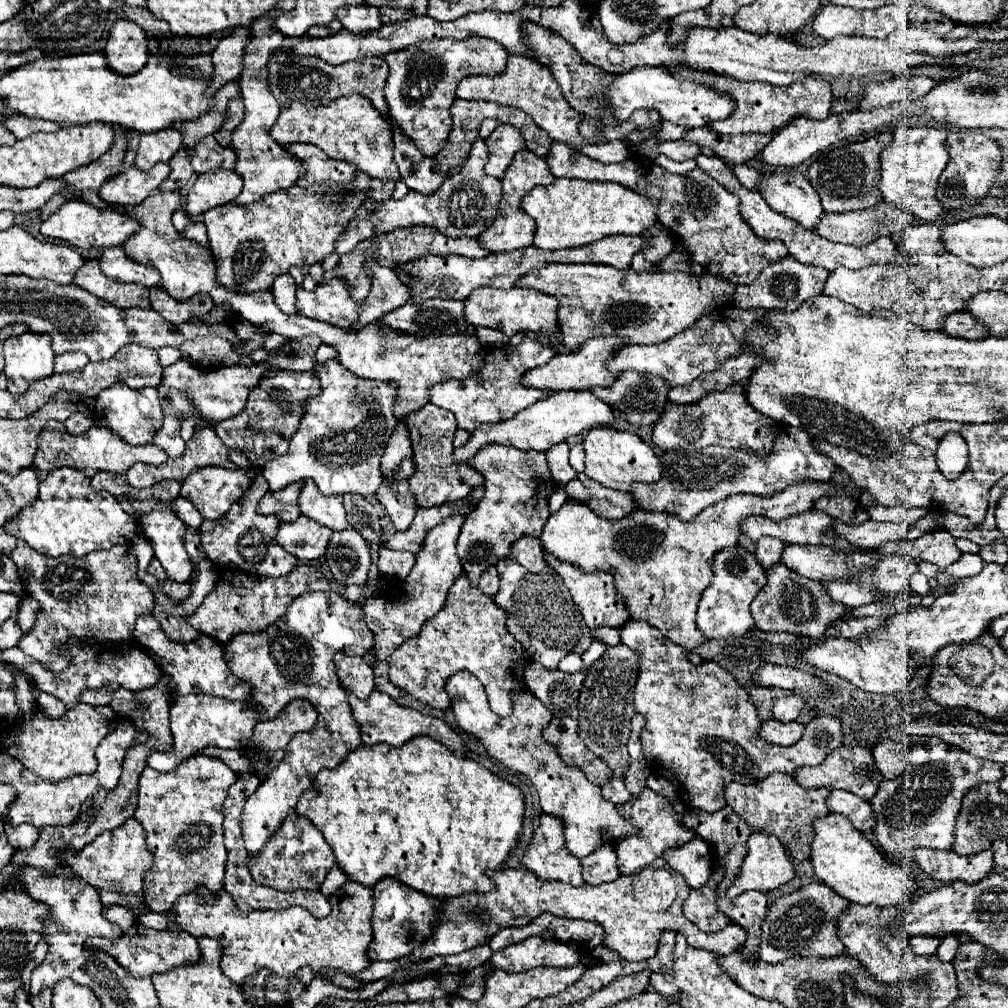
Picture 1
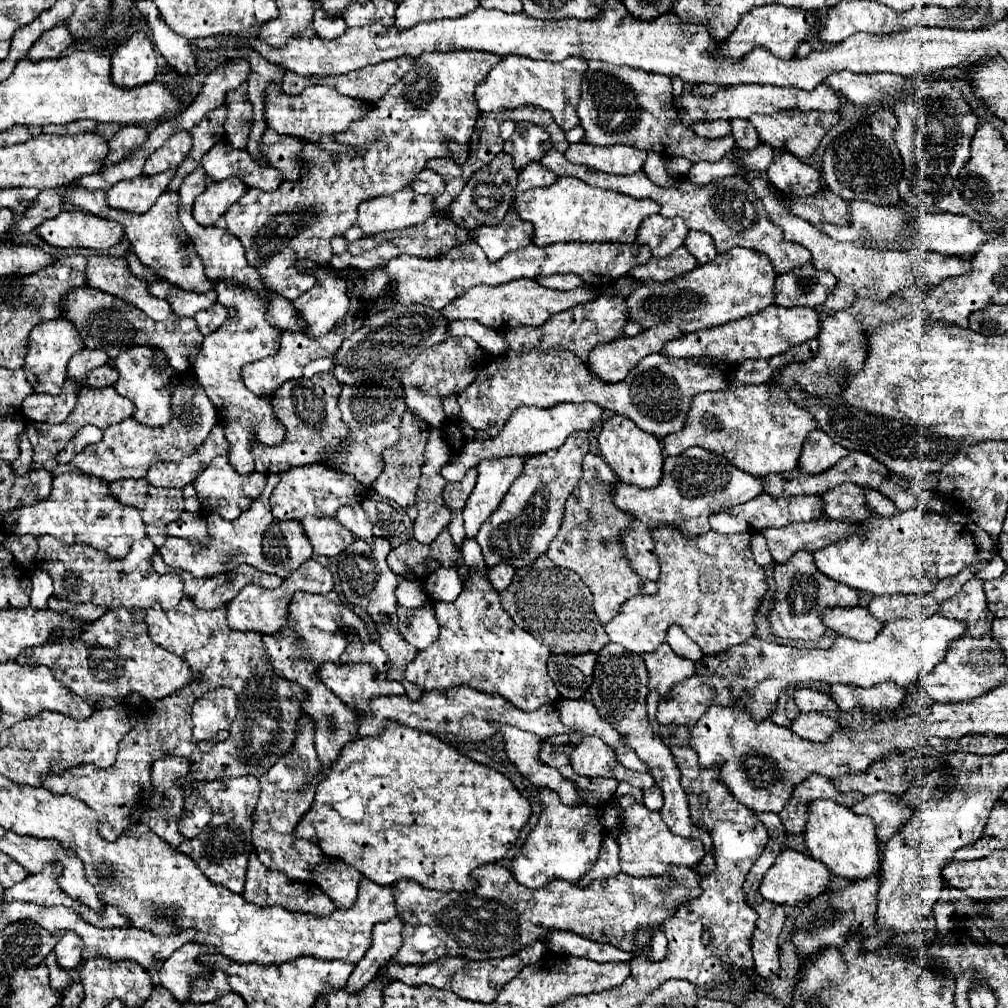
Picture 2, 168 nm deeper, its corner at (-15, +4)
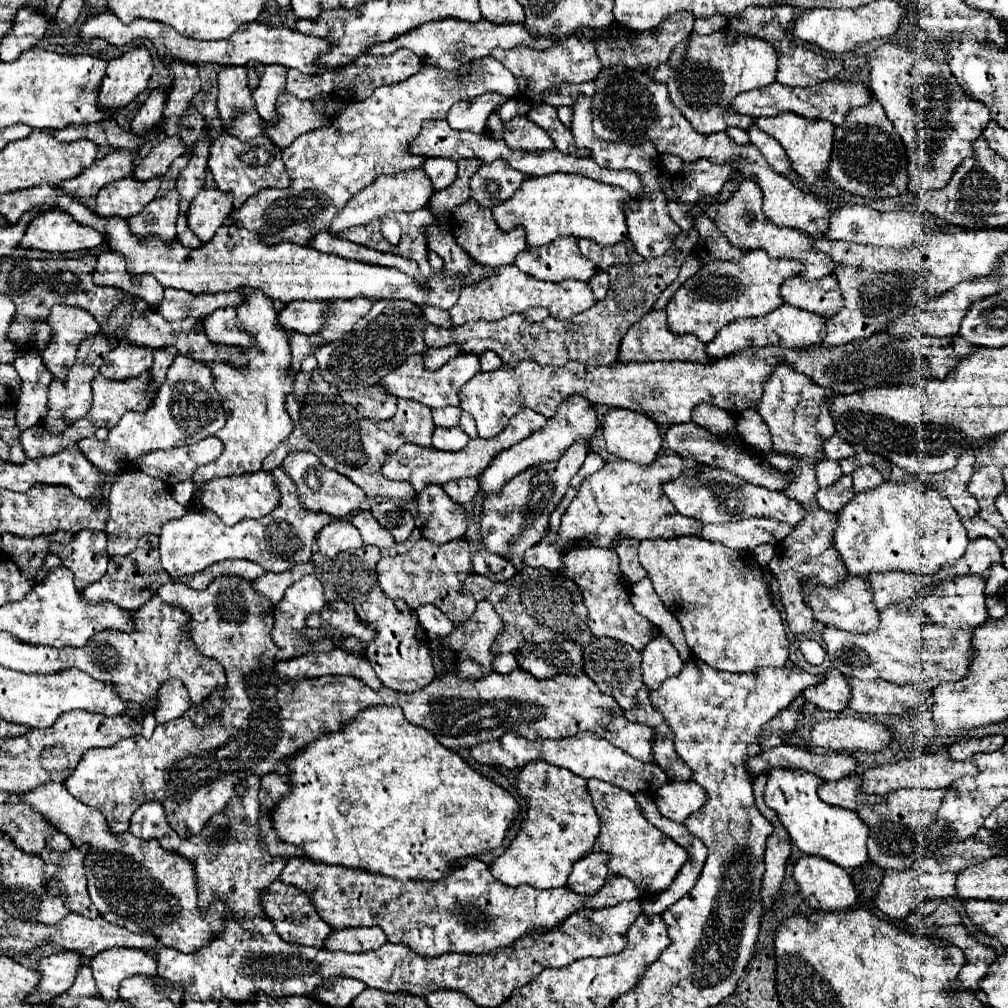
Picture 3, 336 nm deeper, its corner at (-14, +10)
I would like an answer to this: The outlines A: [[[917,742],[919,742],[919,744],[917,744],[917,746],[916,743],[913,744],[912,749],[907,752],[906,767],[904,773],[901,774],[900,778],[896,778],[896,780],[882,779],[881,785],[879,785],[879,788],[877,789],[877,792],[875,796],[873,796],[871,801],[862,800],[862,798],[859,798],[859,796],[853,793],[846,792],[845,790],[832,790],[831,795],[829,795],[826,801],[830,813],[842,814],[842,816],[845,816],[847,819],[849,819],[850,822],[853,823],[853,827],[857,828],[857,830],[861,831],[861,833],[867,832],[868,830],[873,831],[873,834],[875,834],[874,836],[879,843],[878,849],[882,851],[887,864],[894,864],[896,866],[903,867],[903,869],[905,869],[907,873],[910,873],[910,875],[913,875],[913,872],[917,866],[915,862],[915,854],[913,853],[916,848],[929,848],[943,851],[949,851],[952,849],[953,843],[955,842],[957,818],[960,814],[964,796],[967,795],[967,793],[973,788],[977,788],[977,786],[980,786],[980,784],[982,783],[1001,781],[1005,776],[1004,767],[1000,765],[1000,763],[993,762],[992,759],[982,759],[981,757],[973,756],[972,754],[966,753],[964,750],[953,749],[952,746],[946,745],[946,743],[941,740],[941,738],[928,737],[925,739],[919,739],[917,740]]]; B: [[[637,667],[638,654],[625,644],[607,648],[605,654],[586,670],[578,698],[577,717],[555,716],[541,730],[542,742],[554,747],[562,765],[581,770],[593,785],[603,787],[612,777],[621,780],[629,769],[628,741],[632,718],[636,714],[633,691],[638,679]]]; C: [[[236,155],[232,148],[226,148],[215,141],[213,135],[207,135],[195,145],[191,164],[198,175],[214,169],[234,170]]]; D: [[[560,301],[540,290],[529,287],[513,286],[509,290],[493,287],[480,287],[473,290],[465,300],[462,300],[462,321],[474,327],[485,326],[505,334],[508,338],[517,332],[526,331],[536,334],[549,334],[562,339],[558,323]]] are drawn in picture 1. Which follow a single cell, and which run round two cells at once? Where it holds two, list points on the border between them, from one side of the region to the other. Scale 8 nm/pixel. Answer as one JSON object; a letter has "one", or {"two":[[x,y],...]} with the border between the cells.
{"A":{"two":[[870,801],[870,806],[875,814],[873,830]]},"B":{"two":[[577,717],[577,736],[588,749],[599,756],[612,769],[613,776]]},"C":"one","D":"one"}

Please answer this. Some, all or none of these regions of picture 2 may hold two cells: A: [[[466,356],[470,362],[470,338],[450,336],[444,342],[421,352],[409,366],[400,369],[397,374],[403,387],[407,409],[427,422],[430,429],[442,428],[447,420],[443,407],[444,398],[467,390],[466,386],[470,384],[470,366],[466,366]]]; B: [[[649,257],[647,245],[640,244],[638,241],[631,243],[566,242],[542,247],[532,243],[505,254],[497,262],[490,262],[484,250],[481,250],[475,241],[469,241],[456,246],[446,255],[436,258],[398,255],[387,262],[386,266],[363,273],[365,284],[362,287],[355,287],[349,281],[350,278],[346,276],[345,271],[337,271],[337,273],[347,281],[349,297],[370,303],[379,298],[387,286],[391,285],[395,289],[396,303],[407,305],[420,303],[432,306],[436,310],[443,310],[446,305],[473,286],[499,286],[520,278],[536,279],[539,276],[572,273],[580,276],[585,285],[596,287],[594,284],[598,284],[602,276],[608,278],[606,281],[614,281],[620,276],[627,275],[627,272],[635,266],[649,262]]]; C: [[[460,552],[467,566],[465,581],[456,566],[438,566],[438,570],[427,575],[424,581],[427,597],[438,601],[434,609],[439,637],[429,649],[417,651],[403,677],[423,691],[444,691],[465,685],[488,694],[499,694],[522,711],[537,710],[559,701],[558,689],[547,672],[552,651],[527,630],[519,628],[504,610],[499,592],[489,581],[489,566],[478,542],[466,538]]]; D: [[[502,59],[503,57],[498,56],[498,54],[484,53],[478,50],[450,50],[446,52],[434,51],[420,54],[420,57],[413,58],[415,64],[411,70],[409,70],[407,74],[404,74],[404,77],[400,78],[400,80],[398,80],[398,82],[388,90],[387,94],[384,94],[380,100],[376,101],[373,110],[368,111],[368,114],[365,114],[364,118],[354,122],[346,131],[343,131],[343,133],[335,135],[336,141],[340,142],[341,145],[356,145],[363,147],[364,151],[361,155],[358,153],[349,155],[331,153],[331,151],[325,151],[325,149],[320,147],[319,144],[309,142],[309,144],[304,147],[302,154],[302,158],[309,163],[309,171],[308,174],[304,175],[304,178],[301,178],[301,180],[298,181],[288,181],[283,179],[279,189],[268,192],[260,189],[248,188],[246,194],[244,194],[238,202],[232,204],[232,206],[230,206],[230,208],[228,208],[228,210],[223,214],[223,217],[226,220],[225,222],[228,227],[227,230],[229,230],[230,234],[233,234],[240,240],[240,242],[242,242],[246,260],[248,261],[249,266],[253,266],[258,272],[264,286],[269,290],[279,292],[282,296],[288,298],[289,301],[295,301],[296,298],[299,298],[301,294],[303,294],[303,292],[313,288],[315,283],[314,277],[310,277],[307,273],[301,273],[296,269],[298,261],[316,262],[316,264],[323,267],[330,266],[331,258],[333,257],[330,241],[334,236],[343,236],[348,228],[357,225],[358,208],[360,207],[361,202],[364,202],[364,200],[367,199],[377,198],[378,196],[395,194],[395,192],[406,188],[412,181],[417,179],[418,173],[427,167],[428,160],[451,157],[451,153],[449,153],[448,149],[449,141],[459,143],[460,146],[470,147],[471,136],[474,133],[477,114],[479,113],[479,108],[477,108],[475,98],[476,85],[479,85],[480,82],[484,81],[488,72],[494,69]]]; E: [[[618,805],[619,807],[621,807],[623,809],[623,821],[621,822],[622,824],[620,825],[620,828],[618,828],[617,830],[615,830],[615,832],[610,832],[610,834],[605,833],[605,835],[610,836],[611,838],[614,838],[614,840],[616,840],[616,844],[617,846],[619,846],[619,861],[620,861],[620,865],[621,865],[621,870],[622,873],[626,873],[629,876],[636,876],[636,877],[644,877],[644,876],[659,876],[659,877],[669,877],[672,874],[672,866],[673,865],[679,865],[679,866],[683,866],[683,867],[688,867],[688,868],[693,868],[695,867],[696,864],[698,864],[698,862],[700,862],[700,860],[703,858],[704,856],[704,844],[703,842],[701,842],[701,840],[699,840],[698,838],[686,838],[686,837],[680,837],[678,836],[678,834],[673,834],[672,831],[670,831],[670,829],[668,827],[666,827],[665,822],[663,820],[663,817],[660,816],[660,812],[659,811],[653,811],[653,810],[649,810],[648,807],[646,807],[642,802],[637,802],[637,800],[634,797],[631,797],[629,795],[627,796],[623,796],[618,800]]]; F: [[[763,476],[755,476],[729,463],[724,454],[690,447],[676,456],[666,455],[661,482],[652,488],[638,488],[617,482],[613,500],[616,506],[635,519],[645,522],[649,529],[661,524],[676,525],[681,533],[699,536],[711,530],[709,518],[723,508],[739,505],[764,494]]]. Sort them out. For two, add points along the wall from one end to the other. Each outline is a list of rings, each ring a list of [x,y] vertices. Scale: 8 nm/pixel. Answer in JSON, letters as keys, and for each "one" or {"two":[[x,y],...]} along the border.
{"A":"one","B":"one","C":{"two":[[463,581],[459,593],[451,601],[440,600],[438,602]]},"D":"one","E":"one","F":"one"}

